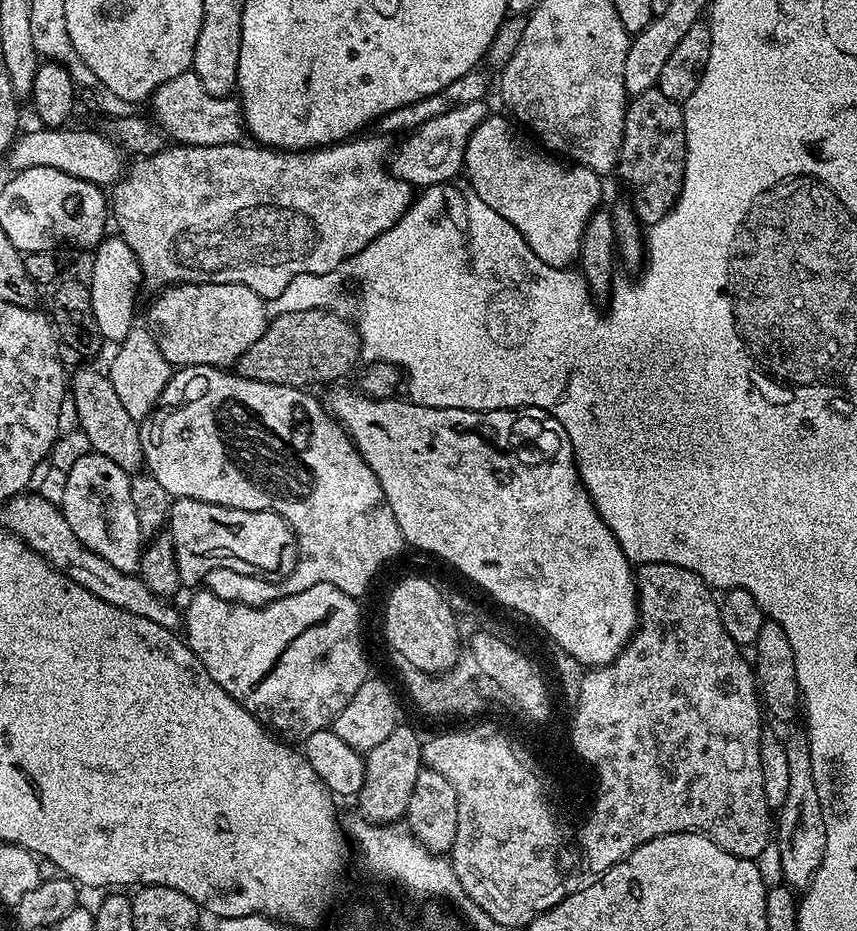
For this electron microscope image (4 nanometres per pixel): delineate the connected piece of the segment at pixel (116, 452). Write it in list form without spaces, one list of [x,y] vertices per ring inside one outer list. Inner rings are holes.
[[[80,368],[73,376],[71,373],[70,394],[78,410],[79,431],[86,434],[91,451],[97,456],[110,458],[110,462],[126,473],[139,473],[144,464],[144,444],[140,440],[142,428],[134,418],[130,418],[126,406],[122,406],[111,375],[104,373],[103,376],[96,368]]]

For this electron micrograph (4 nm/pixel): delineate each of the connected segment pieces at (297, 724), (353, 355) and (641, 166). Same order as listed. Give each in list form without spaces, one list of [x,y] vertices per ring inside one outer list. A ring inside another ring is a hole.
[[[333,584],[310,586],[310,590],[302,590],[302,594],[283,596],[261,608],[246,606],[238,602],[226,602],[226,598],[218,598],[218,594],[207,590],[196,591],[200,592],[194,593],[189,598],[188,609],[185,607],[182,612],[182,632],[186,637],[188,648],[200,659],[202,666],[206,666],[210,678],[214,678],[214,682],[218,682],[218,686],[222,686],[222,690],[226,690],[226,694],[234,697],[269,732],[277,734],[285,741],[302,742],[310,734],[329,727],[336,716],[342,714],[346,702],[350,702],[350,698],[354,698],[358,686],[362,686],[362,682],[369,679],[368,660],[364,657],[364,640],[360,637],[360,608],[356,605],[359,603],[357,597],[338,590],[338,586]]]
[[[307,308],[301,312],[281,312],[268,321],[268,329],[262,338],[246,350],[235,362],[235,375],[250,378],[258,382],[281,384],[291,388],[311,389],[311,384],[328,384],[331,380],[340,380],[361,359],[360,334],[340,316],[331,316],[328,308]]]
[[[658,90],[631,97],[624,112],[624,137],[620,147],[618,176],[636,188],[634,207],[641,225],[651,226],[666,219],[684,185],[686,158],[684,110]]]

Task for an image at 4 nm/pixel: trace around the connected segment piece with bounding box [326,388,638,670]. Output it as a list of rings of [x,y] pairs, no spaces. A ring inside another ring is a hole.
[[[340,388],[337,392],[332,392],[328,396],[328,400],[326,399],[326,407],[329,412],[332,413],[333,416],[336,417],[336,421],[344,427],[345,430],[348,431],[348,437],[354,442],[354,446],[360,453],[362,454],[362,458],[365,462],[370,466],[370,470],[374,470],[374,474],[378,478],[378,482],[382,486],[382,490],[386,494],[386,502],[390,506],[390,510],[394,510],[394,518],[398,518],[398,526],[402,530],[402,534],[404,535],[405,541],[409,545],[412,544],[416,548],[421,548],[424,552],[433,552],[436,556],[441,556],[443,563],[445,565],[451,564],[454,562],[455,564],[460,564],[460,568],[464,568],[464,572],[472,572],[472,577],[475,580],[480,580],[480,585],[483,588],[488,588],[490,590],[490,594],[494,594],[495,596],[500,596],[500,600],[504,600],[507,604],[512,604],[514,606],[514,610],[522,610],[523,612],[528,612],[529,618],[534,618],[539,621],[539,628],[541,633],[544,636],[548,635],[551,642],[555,647],[561,648],[566,652],[566,654],[572,655],[585,669],[591,670],[593,668],[603,668],[604,665],[609,664],[611,660],[616,659],[616,655],[628,645],[629,640],[632,639],[632,633],[636,631],[638,627],[638,609],[636,606],[636,582],[634,579],[634,568],[633,565],[626,558],[626,554],[622,551],[622,549],[618,546],[618,542],[614,538],[614,534],[609,528],[606,526],[606,522],[602,522],[602,518],[596,513],[596,508],[592,504],[592,499],[589,498],[588,492],[584,489],[583,482],[580,481],[580,472],[576,469],[576,456],[572,452],[572,443],[570,442],[570,438],[566,434],[566,430],[558,423],[557,420],[554,419],[553,416],[550,415],[549,412],[543,412],[542,410],[538,410],[537,408],[521,408],[519,411],[516,410],[505,410],[503,412],[471,412],[470,410],[462,410],[461,408],[431,408],[430,406],[422,406],[421,404],[413,404],[411,400],[407,398],[401,398],[401,400],[396,400],[397,398],[389,398],[386,400],[374,400],[370,396],[365,396],[363,394],[357,394],[355,396],[354,393],[351,392],[348,388]],[[485,434],[491,434],[496,441],[500,444],[498,446],[493,446],[491,442],[488,441]],[[507,444],[519,444],[520,447],[520,456],[511,456],[508,453]]]

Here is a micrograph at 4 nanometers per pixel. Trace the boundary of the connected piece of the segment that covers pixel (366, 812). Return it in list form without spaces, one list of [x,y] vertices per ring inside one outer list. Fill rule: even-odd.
[[[397,724],[379,746],[364,756],[366,778],[362,778],[362,790],[354,797],[354,804],[360,807],[359,815],[370,824],[394,824],[408,815],[410,794],[422,767],[422,736],[406,724]]]

